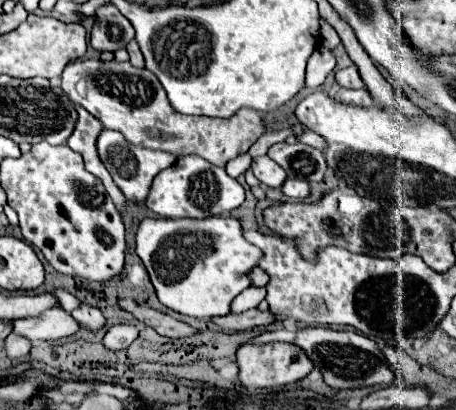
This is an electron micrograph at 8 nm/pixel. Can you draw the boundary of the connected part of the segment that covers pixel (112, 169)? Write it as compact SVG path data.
M102 128L100 136L96 140L96 148L98 148L98 156L100 156L102 164L106 166L106 170L110 172L110 176L114 178L116 186L122 190L126 200L130 200L130 202L144 202L146 196L148 196L148 190L150 190L150 184L152 184L154 176L178 160L170 152L134 146L134 144L126 142L122 132L108 130L108 128Z

